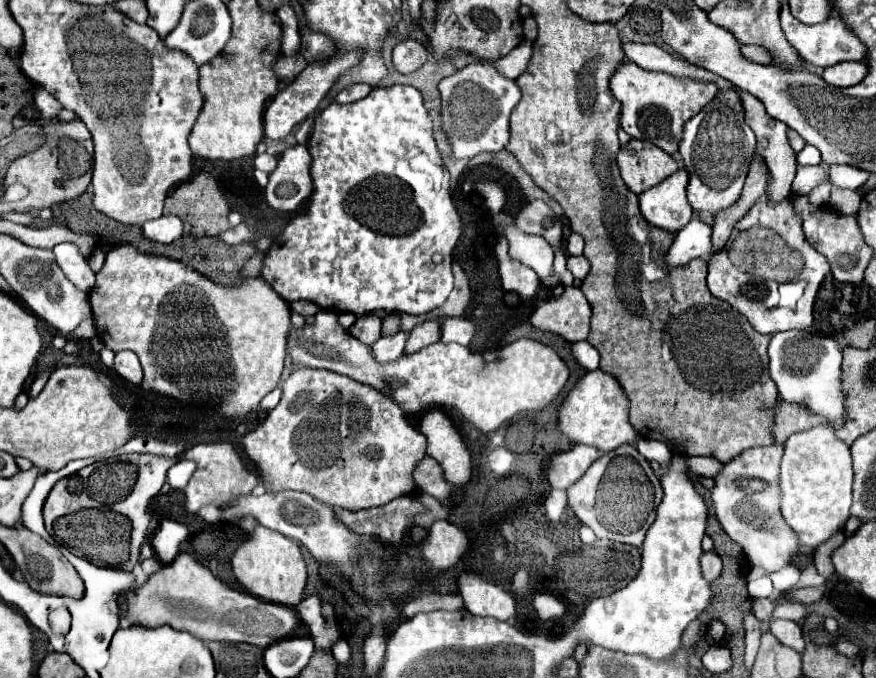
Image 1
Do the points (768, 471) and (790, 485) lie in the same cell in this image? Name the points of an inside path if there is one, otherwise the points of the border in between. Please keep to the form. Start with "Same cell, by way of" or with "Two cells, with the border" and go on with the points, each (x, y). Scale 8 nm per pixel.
Two cells, with the border (784, 446), (785, 453), (781, 461), (779, 473), (782, 491), (781, 511), (785, 521), (797, 532), (803, 548)

